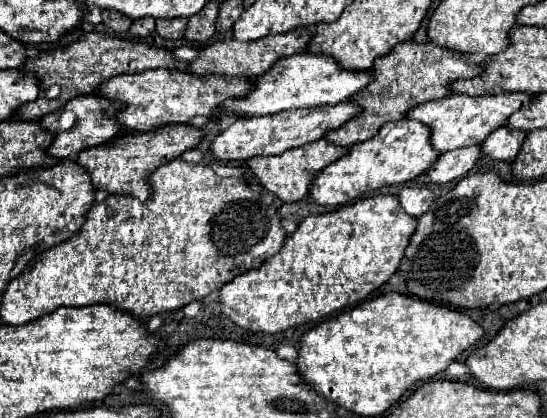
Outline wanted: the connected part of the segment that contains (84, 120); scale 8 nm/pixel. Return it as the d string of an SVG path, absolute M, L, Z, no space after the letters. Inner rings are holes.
M84 95L84 97L76 97L76 99L70 99L64 109L60 109L58 113L48 113L46 117L40 119L40 125L50 131L54 135L50 147L46 149L50 157L54 159L64 159L64 157L74 157L78 155L82 149L88 149L88 147L94 147L94 145L102 145L106 143L108 139L112 139L118 131L120 131L120 125L116 123L116 111L120 109L118 103L110 103L108 99L98 99L98 95ZM62 111L72 111L76 115L76 123L72 129L64 131L60 127L60 115Z

